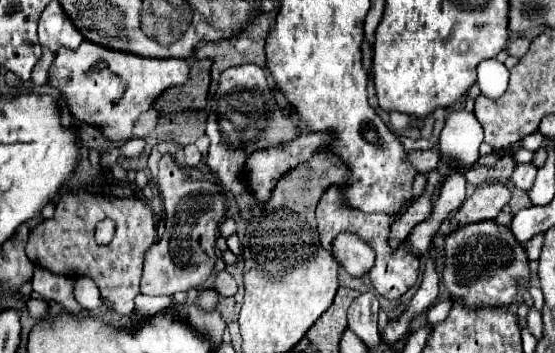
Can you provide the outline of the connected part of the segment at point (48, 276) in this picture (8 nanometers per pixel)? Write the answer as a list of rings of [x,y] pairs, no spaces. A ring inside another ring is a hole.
[[[35,268],[35,276],[33,276],[31,284],[33,284],[33,290],[39,292],[41,296],[47,296],[47,298],[59,302],[65,310],[79,314],[81,306],[73,298],[73,280],[71,278],[51,274],[49,270],[43,270],[43,268]]]

